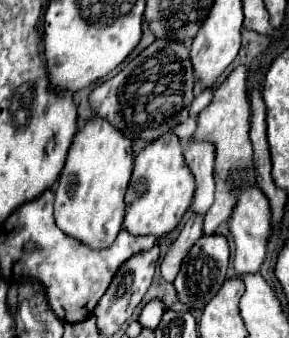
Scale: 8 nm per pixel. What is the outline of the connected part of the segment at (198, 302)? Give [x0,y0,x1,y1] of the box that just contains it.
[174,235,228,309]

